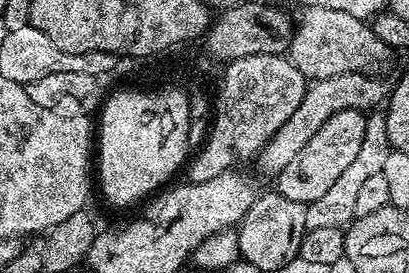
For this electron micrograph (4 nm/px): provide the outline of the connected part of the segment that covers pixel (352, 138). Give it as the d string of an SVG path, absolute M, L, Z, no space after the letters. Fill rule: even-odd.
M345 109L329 117L329 121L325 121L325 125L321 125L315 136L302 147L301 153L297 153L297 157L293 157L293 161L281 169L277 177L277 189L281 197L309 204L323 196L333 186L333 181L337 181L337 177L341 177L341 173L345 173L345 168L357 157L361 141L365 138L366 124L367 115L353 109Z

